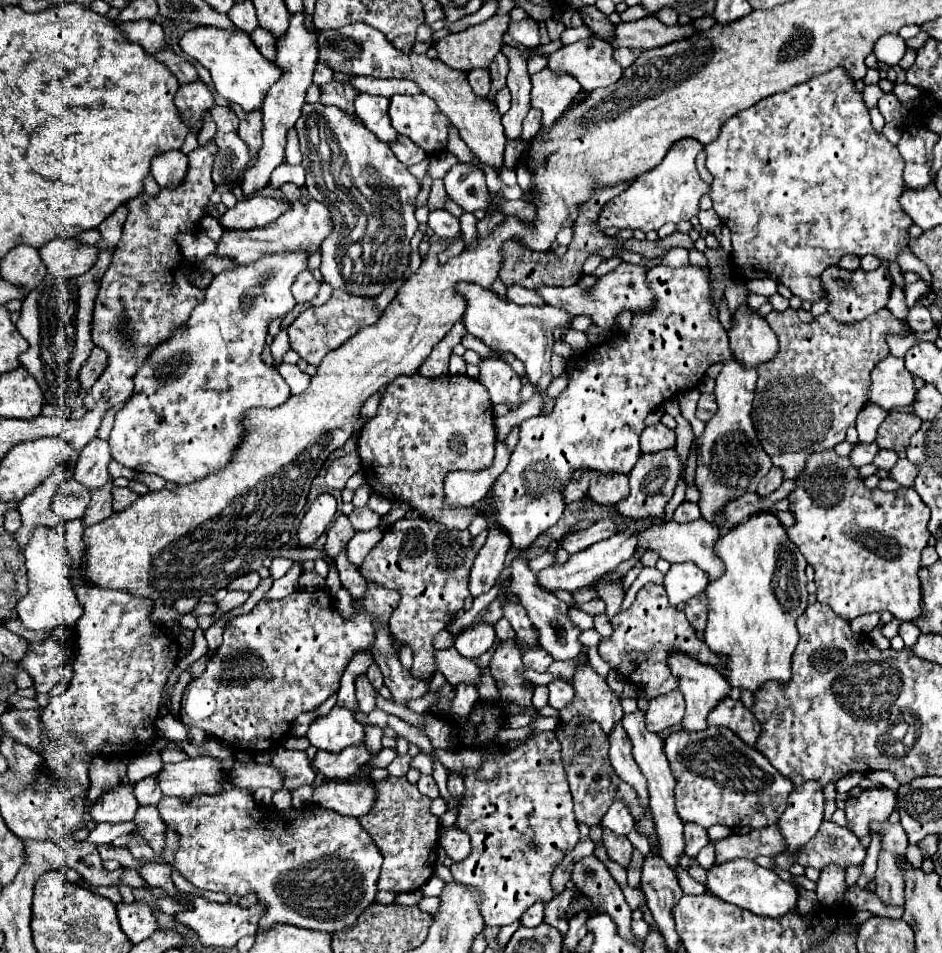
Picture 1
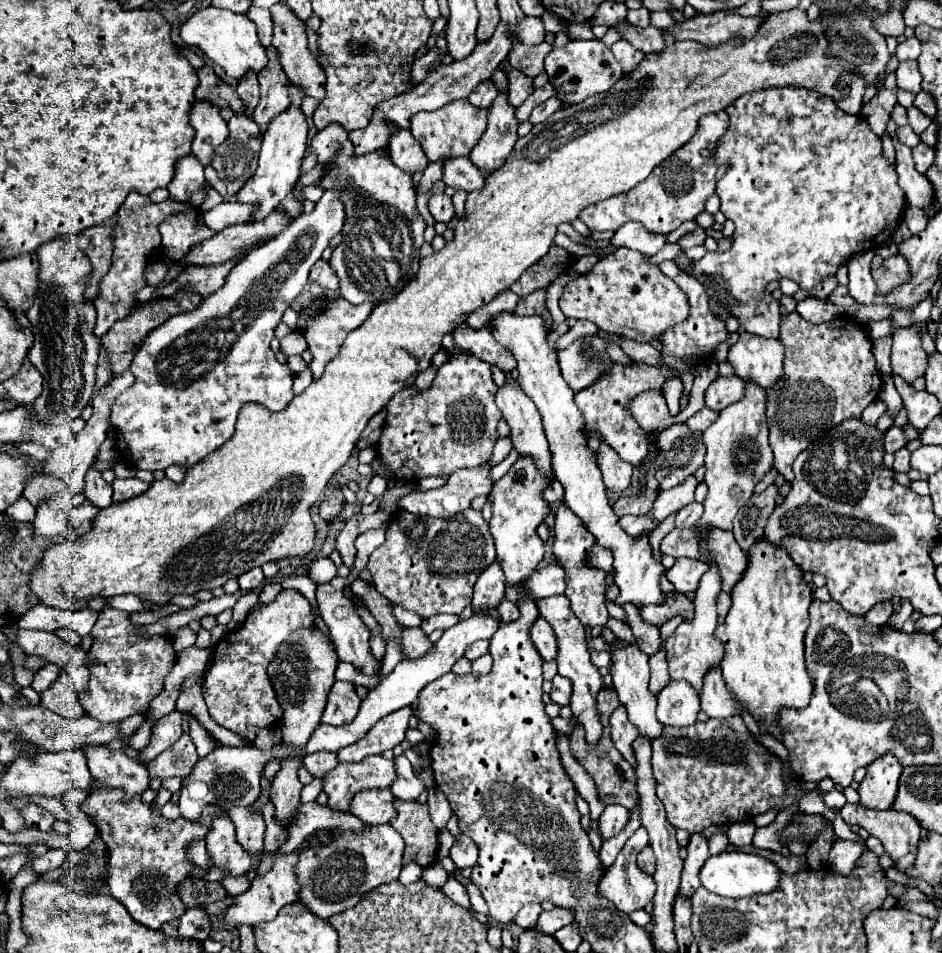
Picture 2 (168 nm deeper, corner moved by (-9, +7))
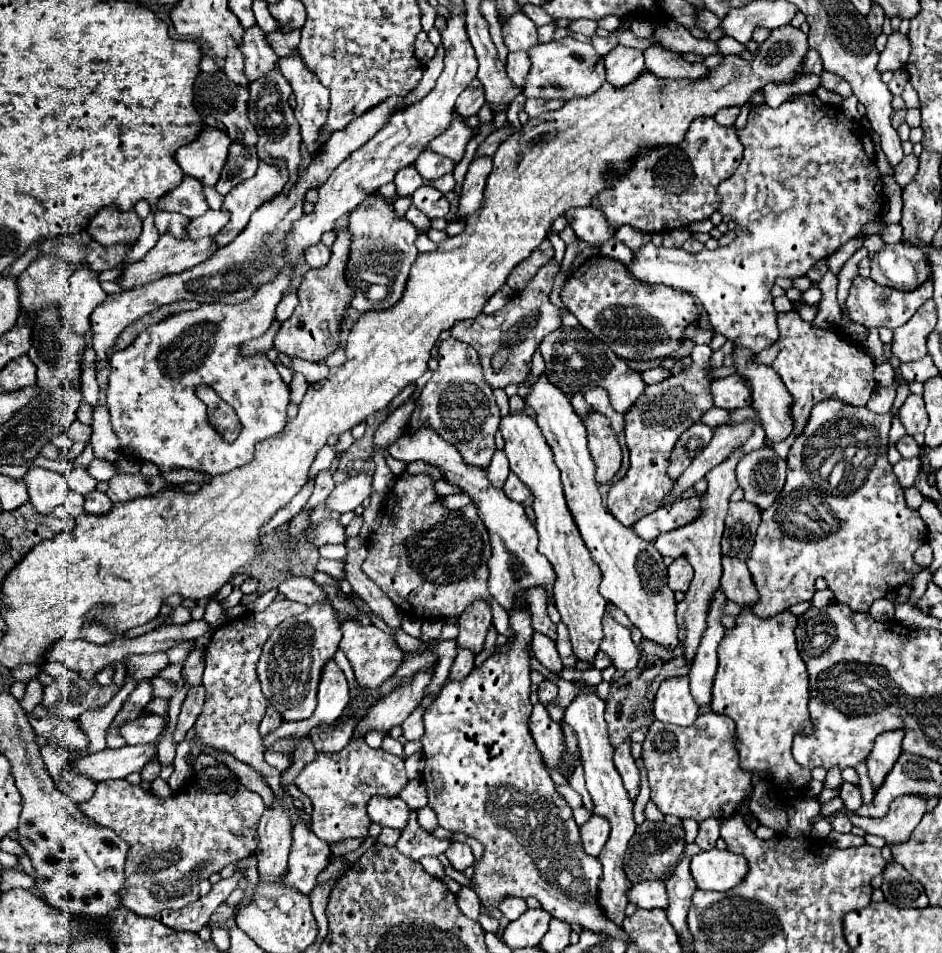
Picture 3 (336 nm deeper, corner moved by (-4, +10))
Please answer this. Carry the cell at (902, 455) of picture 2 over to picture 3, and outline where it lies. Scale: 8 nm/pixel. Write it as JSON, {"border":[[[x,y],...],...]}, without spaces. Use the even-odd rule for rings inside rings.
{"border":[[[901,458],[897,464],[895,464],[895,474],[899,478],[899,484],[901,488],[911,488],[915,486],[915,478],[921,470],[921,460],[919,458]]]}

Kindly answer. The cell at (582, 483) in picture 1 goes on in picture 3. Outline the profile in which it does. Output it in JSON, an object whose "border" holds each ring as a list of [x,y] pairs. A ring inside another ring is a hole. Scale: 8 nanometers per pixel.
{"border":[[[513,472],[509,474],[507,482],[503,484],[503,492],[505,492],[505,496],[507,496],[509,500],[515,500],[515,502],[519,502],[519,504],[525,504],[525,502],[531,498],[529,488],[527,488]]]}

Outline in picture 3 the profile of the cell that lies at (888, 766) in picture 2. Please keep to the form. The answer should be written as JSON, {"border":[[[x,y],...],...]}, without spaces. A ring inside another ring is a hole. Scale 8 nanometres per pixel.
{"border":[[[889,730],[877,736],[871,754],[867,756],[867,768],[869,768],[869,778],[875,788],[883,784],[883,778],[887,772],[893,768],[901,754],[901,740],[903,740],[903,730]]]}

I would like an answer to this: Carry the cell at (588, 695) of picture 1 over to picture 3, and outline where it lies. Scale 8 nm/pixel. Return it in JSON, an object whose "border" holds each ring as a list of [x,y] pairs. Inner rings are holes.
{"border":[[[627,740],[627,742],[623,742],[623,744],[619,744],[619,746],[615,748],[613,762],[615,762],[617,772],[619,772],[621,778],[623,778],[623,786],[625,786],[625,790],[627,790],[631,802],[635,802],[637,796],[639,796],[639,770],[637,770],[637,766],[635,766],[635,760],[633,760],[631,752],[629,752],[629,744],[631,744],[631,742]]]}

